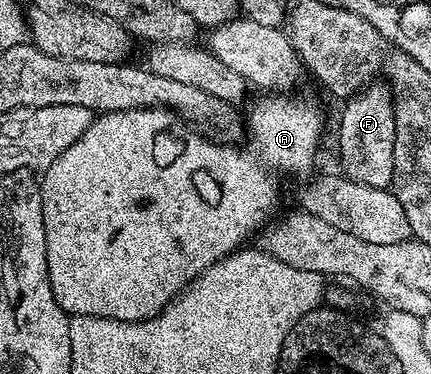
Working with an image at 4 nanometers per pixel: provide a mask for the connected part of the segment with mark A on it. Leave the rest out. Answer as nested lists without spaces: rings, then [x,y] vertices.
[[[263,94],[260,100],[251,108],[251,113],[245,116],[245,142],[248,143],[253,152],[244,146],[228,146],[226,144],[216,144],[213,140],[208,140],[206,136],[192,130],[184,121],[180,120],[174,112],[165,108],[138,108],[137,110],[125,110],[124,112],[105,112],[96,115],[92,119],[89,130],[85,130],[85,134],[81,134],[81,138],[77,138],[77,142],[73,142],[73,146],[69,146],[69,150],[65,150],[65,154],[58,156],[54,162],[47,168],[42,169],[41,179],[39,180],[39,193],[41,194],[41,214],[45,222],[45,262],[49,266],[49,286],[53,288],[53,298],[57,302],[57,306],[61,306],[61,310],[65,310],[68,316],[96,316],[97,318],[109,318],[110,320],[124,320],[130,324],[138,324],[140,320],[149,320],[155,316],[162,308],[166,308],[187,285],[192,284],[202,272],[209,266],[213,266],[217,261],[224,260],[232,252],[238,252],[244,247],[243,244],[247,239],[254,237],[272,219],[271,211],[279,204],[279,182],[271,173],[271,166],[285,168],[293,176],[303,176],[315,164],[315,155],[319,152],[319,139],[323,136],[323,112],[315,104],[298,104],[292,97],[287,94]]]

